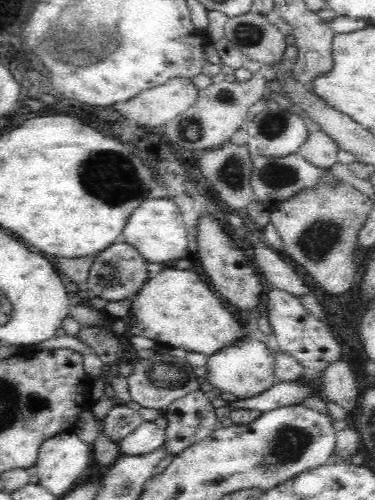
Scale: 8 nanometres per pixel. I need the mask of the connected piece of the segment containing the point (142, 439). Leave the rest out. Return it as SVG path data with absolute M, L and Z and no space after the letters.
M143 420L141 425L118 442L125 456L146 456L155 453L165 443L164 430L153 421Z

